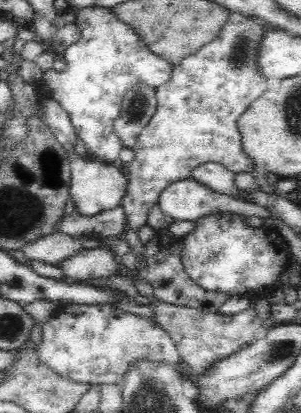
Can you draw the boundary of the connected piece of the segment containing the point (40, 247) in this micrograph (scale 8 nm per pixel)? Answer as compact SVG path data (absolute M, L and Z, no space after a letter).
M55 232L41 235L34 242L26 243L20 250L28 260L36 260L45 264L58 265L66 262L71 256L77 255L83 247L77 237Z

